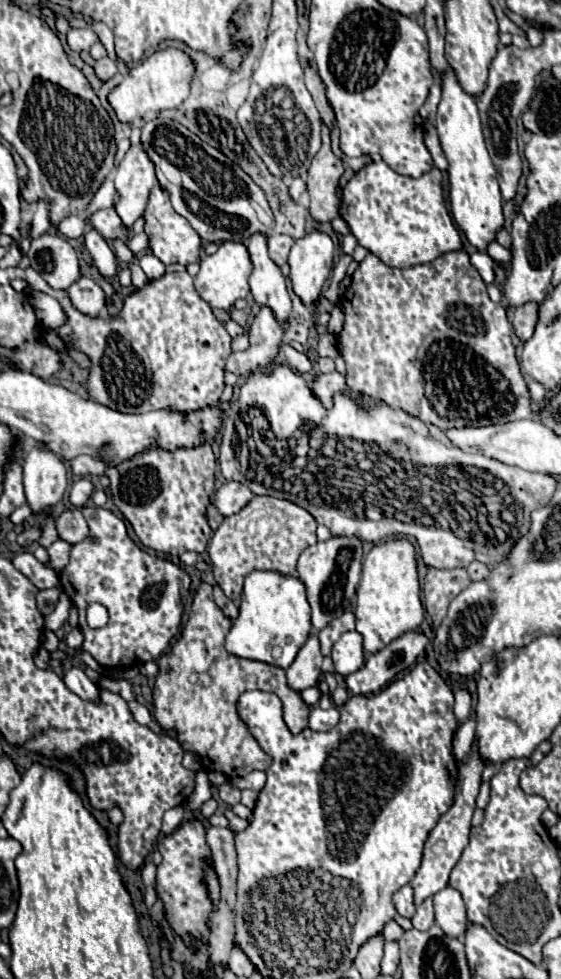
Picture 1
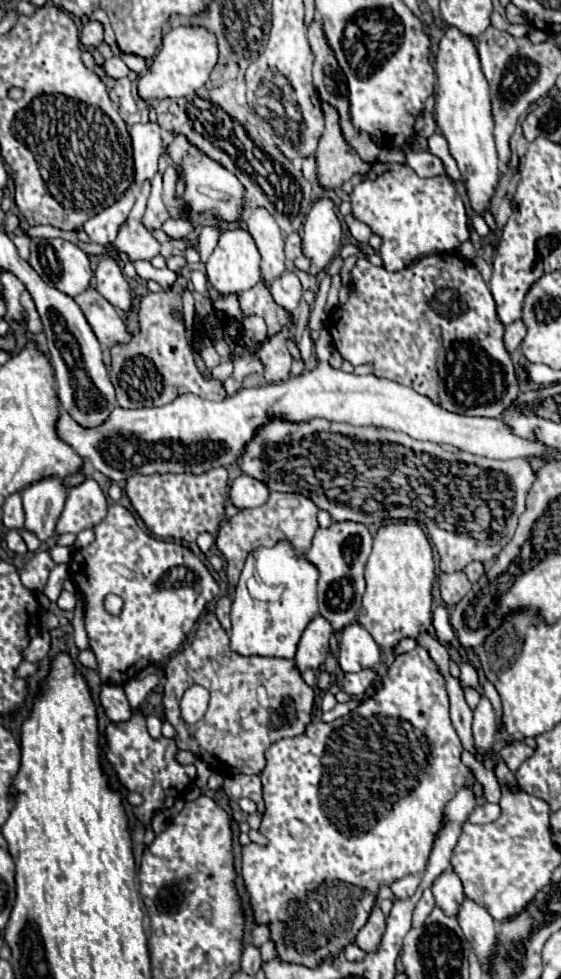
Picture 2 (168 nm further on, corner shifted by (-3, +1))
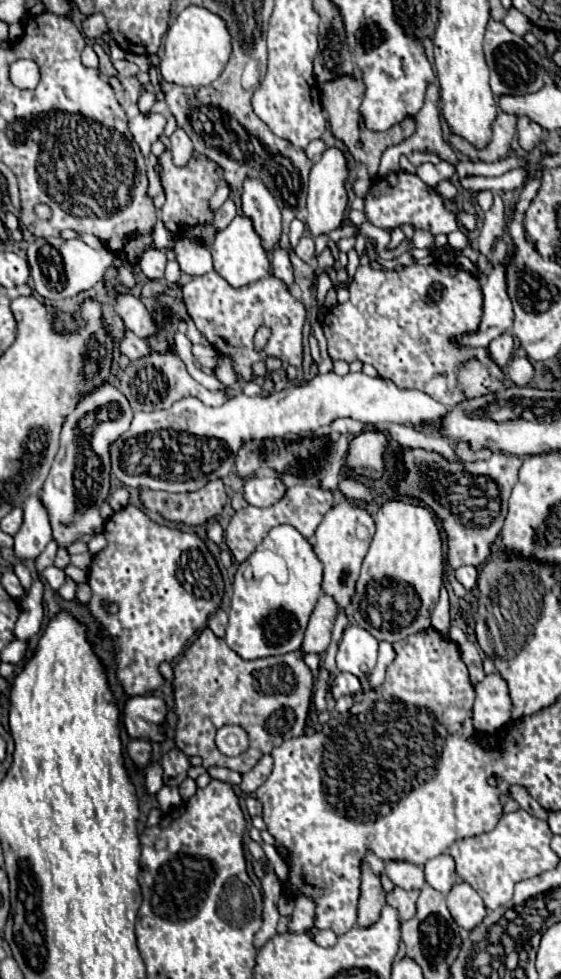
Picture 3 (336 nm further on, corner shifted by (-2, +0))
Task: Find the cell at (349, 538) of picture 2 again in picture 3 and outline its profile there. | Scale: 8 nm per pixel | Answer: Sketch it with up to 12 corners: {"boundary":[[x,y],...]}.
{"boundary":[[355,502],[333,506],[315,532],[323,590],[351,604],[375,534]]}

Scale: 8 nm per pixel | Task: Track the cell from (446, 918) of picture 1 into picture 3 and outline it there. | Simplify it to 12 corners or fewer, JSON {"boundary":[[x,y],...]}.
{"boundary":[[447,852],[427,860],[427,884],[447,894],[457,884]]}

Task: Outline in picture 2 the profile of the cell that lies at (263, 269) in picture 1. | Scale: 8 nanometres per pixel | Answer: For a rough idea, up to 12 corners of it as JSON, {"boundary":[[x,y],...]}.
{"boundary":[[258,207],[246,221],[262,255],[262,279],[286,271],[284,239],[274,217]]}

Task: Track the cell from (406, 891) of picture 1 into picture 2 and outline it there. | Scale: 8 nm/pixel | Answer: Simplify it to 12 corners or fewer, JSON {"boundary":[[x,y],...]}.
{"boundary":[[420,875],[394,881],[390,889],[396,899],[408,899],[420,885]]}

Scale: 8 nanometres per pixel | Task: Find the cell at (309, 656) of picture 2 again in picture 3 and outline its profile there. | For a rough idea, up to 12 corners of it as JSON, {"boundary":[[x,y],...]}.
{"boundary":[[323,592],[301,650],[323,654],[331,642],[337,604]]}

